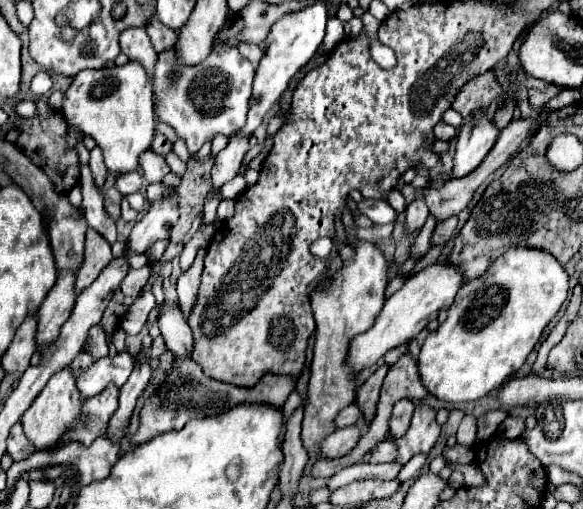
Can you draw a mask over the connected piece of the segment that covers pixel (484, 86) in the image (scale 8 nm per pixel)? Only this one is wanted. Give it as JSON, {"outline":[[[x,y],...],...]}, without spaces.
{"outline":[[[490,70],[484,72],[476,78],[472,78],[470,82],[466,82],[460,92],[456,94],[452,108],[462,114],[464,118],[472,116],[476,110],[488,108],[492,104],[492,100],[500,98],[500,80],[498,76]]]}

